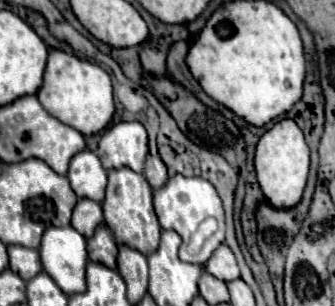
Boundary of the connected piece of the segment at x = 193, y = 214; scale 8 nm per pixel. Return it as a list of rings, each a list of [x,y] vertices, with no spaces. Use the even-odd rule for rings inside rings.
[[[174,175],[166,181],[164,187],[154,191],[154,209],[160,221],[162,229],[172,229],[182,237],[180,245],[180,259],[188,263],[204,265],[206,259],[224,243],[224,209],[218,193],[214,191],[212,183],[206,183],[206,179],[194,179],[184,175]],[[212,221],[216,227],[206,227],[206,223]]]

